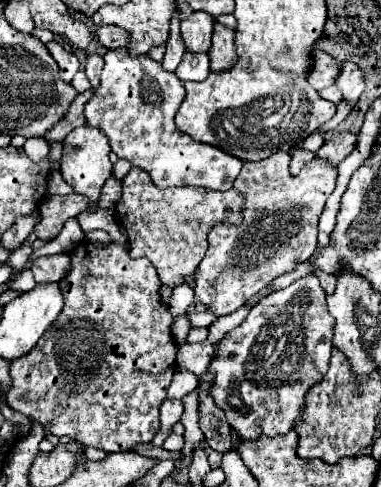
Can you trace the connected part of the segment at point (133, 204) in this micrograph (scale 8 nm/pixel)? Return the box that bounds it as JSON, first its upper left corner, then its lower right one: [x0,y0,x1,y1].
[115,168,245,288]

